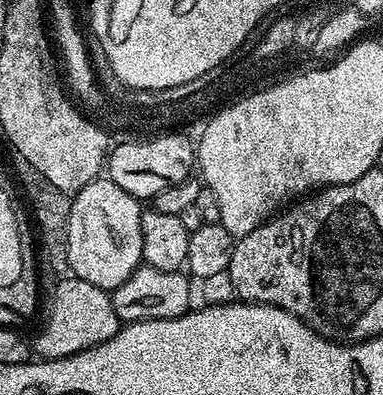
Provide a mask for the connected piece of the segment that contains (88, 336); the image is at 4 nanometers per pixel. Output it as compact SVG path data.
M66 277L60 279L57 286L52 288L53 300L49 303L49 316L41 327L41 332L31 343L32 350L38 351L41 359L62 359L71 357L80 351L91 349L103 341L111 341L115 333L120 331L123 324L115 313L112 294L99 285L91 285L91 281L83 281Z

